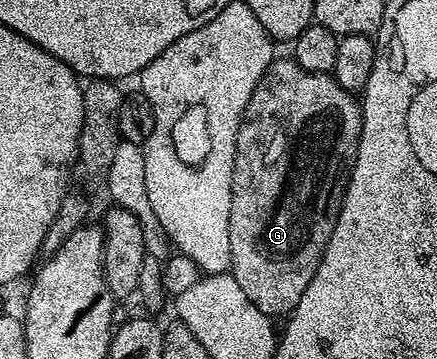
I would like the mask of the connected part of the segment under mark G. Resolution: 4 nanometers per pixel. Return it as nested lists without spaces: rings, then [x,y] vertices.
[[[275,59],[268,71],[260,79],[252,99],[248,99],[248,107],[242,113],[242,122],[236,135],[236,155],[232,171],[232,207],[228,215],[228,247],[230,248],[230,268],[236,283],[271,319],[289,315],[300,303],[300,295],[304,295],[308,283],[312,283],[312,275],[316,275],[316,267],[320,267],[320,259],[328,247],[328,239],[332,239],[332,231],[336,227],[336,219],[342,210],[342,200],[346,194],[346,184],[350,181],[350,172],[358,158],[360,147],[360,131],[362,130],[362,107],[359,98],[349,93],[336,79],[328,73],[313,73],[304,71],[293,59]]]

